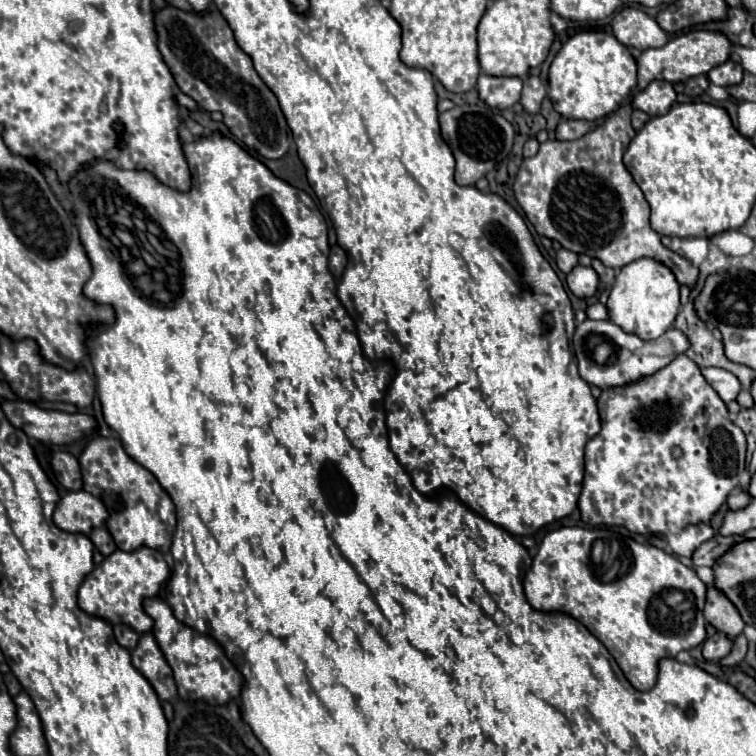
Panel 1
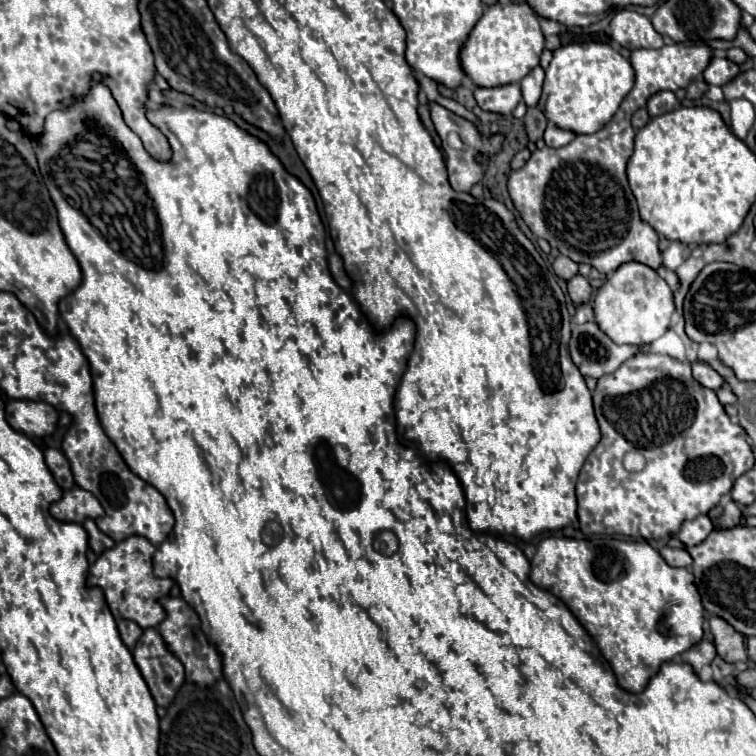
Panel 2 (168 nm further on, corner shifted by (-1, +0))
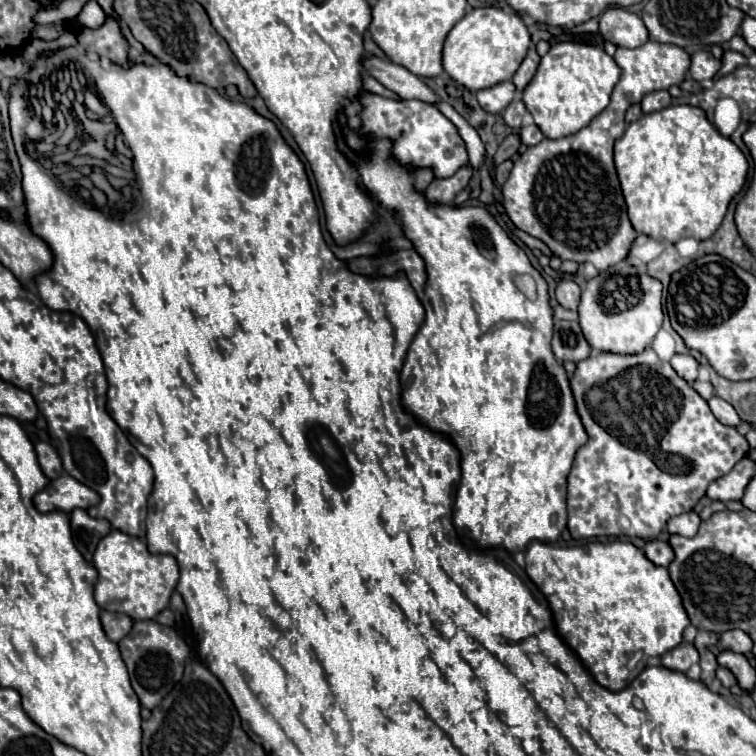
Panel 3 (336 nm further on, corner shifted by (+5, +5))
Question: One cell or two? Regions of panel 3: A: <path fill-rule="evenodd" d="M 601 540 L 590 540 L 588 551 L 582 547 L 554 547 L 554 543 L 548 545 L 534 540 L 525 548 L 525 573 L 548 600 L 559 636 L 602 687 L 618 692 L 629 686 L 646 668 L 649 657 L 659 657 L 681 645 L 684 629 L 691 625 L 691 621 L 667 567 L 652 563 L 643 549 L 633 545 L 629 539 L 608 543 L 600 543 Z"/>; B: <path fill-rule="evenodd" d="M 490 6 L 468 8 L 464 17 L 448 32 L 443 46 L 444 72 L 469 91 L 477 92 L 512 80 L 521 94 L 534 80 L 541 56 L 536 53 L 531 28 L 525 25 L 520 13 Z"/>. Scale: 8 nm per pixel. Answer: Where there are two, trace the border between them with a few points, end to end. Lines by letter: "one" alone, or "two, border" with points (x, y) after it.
A: one
B: two, border (533, 44), (529, 47), (519, 66), (511, 76), (512, 79)

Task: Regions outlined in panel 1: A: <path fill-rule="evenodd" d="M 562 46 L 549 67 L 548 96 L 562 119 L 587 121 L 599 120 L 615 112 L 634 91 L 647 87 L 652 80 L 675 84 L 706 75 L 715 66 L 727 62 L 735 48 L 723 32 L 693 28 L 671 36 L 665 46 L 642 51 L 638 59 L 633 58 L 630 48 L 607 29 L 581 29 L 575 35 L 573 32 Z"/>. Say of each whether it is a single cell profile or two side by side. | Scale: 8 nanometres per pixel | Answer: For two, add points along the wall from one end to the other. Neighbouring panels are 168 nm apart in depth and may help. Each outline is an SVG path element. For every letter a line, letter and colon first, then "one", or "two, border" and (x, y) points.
A: two, border (636, 59), (636, 74), (637, 89)

